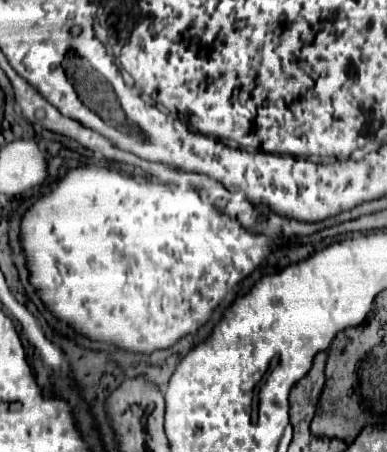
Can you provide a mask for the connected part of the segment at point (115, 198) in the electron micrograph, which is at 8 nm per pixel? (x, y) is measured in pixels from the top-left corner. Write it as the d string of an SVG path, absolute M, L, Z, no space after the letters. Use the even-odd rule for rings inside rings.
M81 165L77 169L69 169L67 175L57 183L55 191L43 195L33 203L21 217L19 225L19 243L25 253L27 261L27 271L29 271L29 281L35 287L41 303L59 319L65 321L69 329L75 333L91 339L91 341L103 341L113 347L119 347L129 353L153 353L153 351L163 351L171 349L179 339L187 337L189 333L201 329L209 317L211 311L223 301L225 295L229 295L247 275L251 275L273 251L271 241L275 237L267 237L261 233L251 233L245 229L237 219L227 217L223 211L219 211L211 201L203 199L199 191L191 185L173 185L173 183L161 183L161 181L135 181L131 177L121 175L115 169L105 169L105 167L87 167Z

